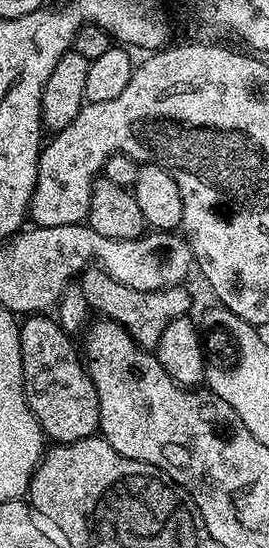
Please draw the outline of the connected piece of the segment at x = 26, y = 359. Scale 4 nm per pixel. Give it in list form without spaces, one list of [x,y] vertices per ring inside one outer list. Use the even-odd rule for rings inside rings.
[[[51,315],[28,316],[19,326],[21,371],[27,406],[43,428],[44,438],[60,445],[96,436],[99,427],[97,387],[93,387],[84,358],[71,341],[74,341],[72,334],[65,332]]]

